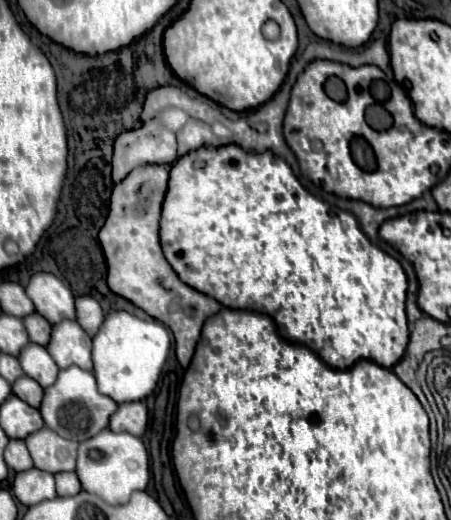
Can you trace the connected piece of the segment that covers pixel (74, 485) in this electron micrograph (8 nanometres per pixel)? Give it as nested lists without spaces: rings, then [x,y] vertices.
[[[56,473],[56,491],[60,497],[68,497],[68,495],[76,495],[82,491],[80,481],[76,477],[76,473]]]

